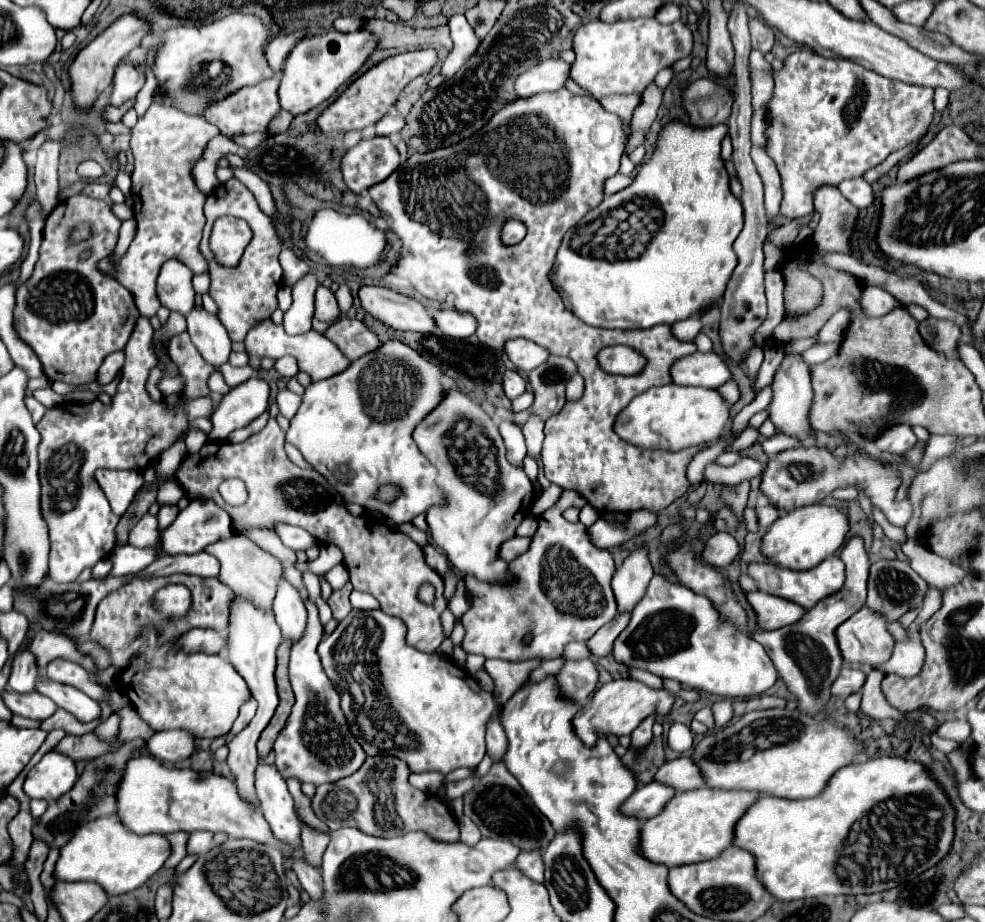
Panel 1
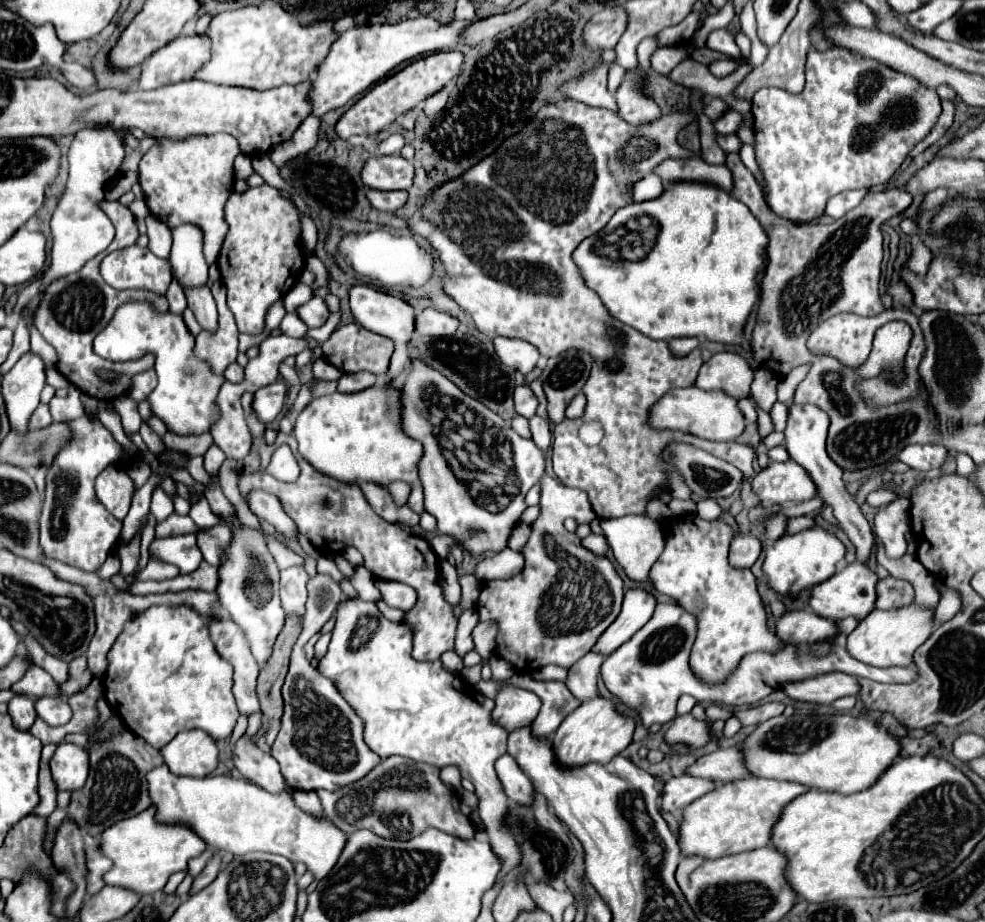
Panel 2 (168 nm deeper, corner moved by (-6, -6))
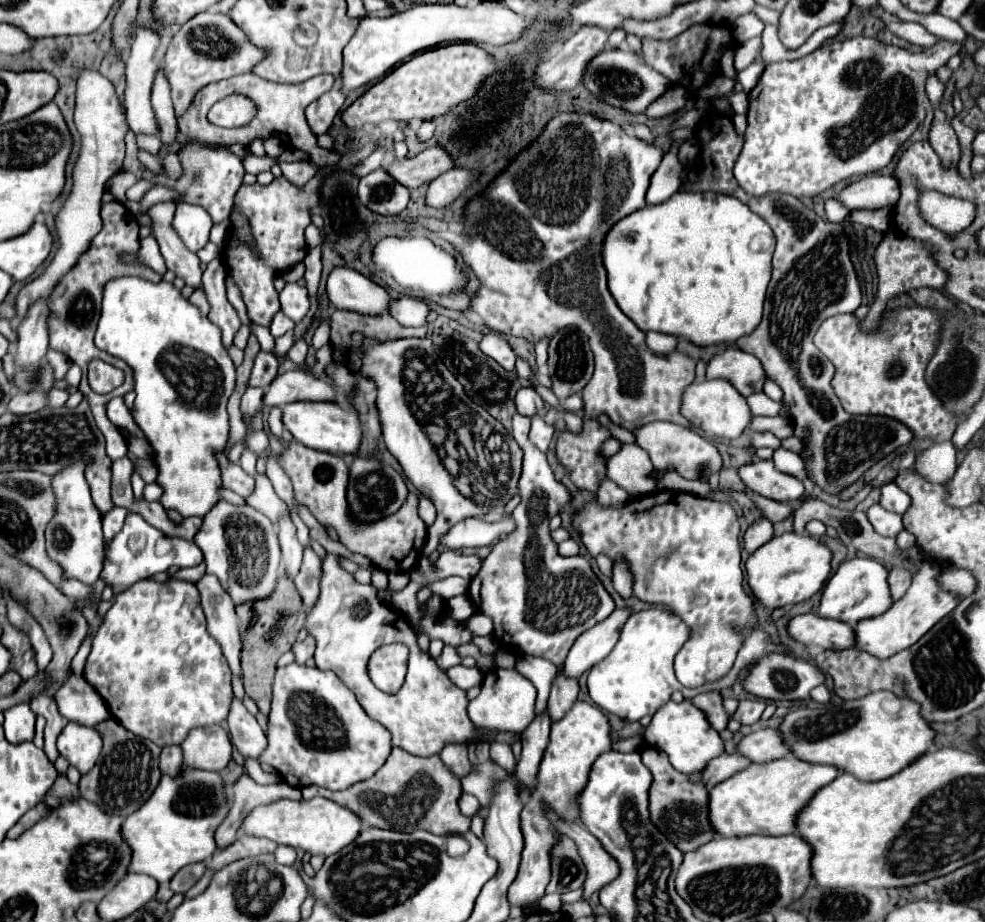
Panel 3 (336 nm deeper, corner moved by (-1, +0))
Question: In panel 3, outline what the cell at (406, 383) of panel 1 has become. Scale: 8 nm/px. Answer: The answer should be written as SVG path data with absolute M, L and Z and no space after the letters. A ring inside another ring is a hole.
M292 402L282 406L282 422L300 444L338 456L356 454L362 440L360 418L352 402Z

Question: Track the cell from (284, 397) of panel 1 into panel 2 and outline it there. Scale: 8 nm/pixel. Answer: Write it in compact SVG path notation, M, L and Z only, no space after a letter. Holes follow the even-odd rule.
M281 364L281 366L279 366L279 372L281 372L281 376L285 378L285 382L287 382L287 386L289 386L289 392L287 392L287 410L291 410L291 406L293 406L293 402L295 402L295 394L301 390L303 382L301 382L297 370L295 370L295 368L289 368L287 364Z

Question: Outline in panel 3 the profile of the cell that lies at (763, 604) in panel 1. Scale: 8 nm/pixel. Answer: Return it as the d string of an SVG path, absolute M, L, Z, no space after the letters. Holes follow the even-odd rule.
M802 614L790 620L788 632L794 640L806 646L820 646L824 650L846 650L856 644L854 628L840 620L822 618L818 614Z

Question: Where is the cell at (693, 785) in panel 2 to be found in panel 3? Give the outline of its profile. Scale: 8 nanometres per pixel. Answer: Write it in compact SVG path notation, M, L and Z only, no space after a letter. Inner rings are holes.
M734 752L734 754L722 754L722 756L718 756L718 758L714 758L714 760L708 762L706 770L702 772L702 782L708 788L712 788L712 786L728 780L736 772L744 770L748 764L750 764L750 760L746 756L742 756L742 754L738 754L738 752Z

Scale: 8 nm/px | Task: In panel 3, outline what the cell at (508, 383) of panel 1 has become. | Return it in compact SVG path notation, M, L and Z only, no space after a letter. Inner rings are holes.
M524 386L516 394L516 410L522 416L534 416L544 408L544 400L532 386Z

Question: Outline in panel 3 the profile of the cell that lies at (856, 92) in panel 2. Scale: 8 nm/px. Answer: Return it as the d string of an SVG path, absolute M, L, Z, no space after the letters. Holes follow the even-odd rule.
M860 36L844 42L828 42L800 60L768 64L760 82L750 92L746 144L734 166L738 184L752 196L786 192L802 198L818 196L846 178L882 170L926 116L924 82L928 74L936 72L954 54L962 52L964 44L966 42L940 40L924 52L912 54L874 38Z

